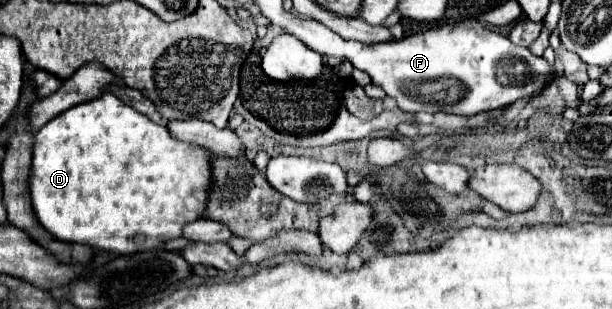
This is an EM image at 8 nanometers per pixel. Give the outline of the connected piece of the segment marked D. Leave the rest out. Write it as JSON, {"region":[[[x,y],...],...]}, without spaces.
{"region":[[[112,93],[80,103],[50,123],[34,137],[30,173],[32,205],[38,221],[56,239],[82,243],[118,255],[158,249],[168,239],[182,237],[182,227],[202,217],[212,185],[212,151],[196,143],[180,141],[162,125],[124,105]]]}

